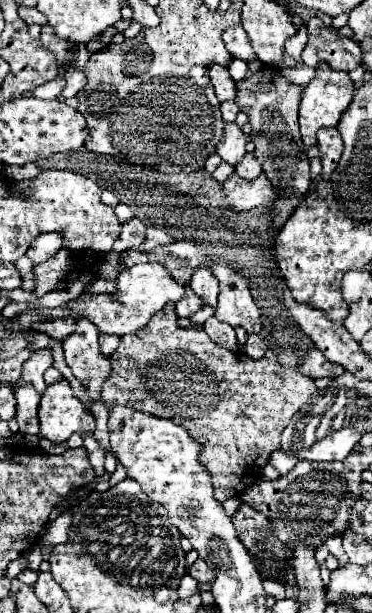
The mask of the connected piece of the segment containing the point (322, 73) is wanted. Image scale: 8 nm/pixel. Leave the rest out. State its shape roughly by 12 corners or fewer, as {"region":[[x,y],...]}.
{"region":[[316,68],[300,102],[300,134],[314,146],[354,96],[348,72]]}

